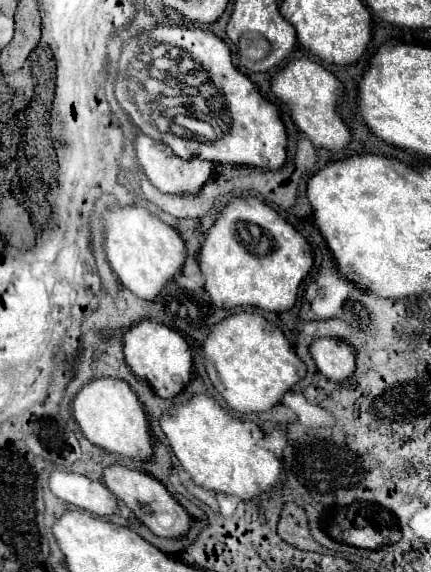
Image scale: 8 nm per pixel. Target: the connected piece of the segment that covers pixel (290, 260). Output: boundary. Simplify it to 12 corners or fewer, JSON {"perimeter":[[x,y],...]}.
{"perimeter":[[232,198],[200,270],[220,308],[286,312],[314,264],[258,198]]}

